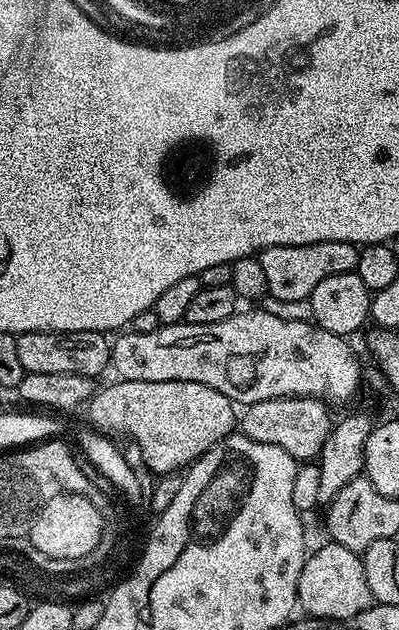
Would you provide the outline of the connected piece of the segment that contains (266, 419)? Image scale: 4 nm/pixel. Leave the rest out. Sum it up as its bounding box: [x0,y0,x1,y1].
[239,396,334,462]

